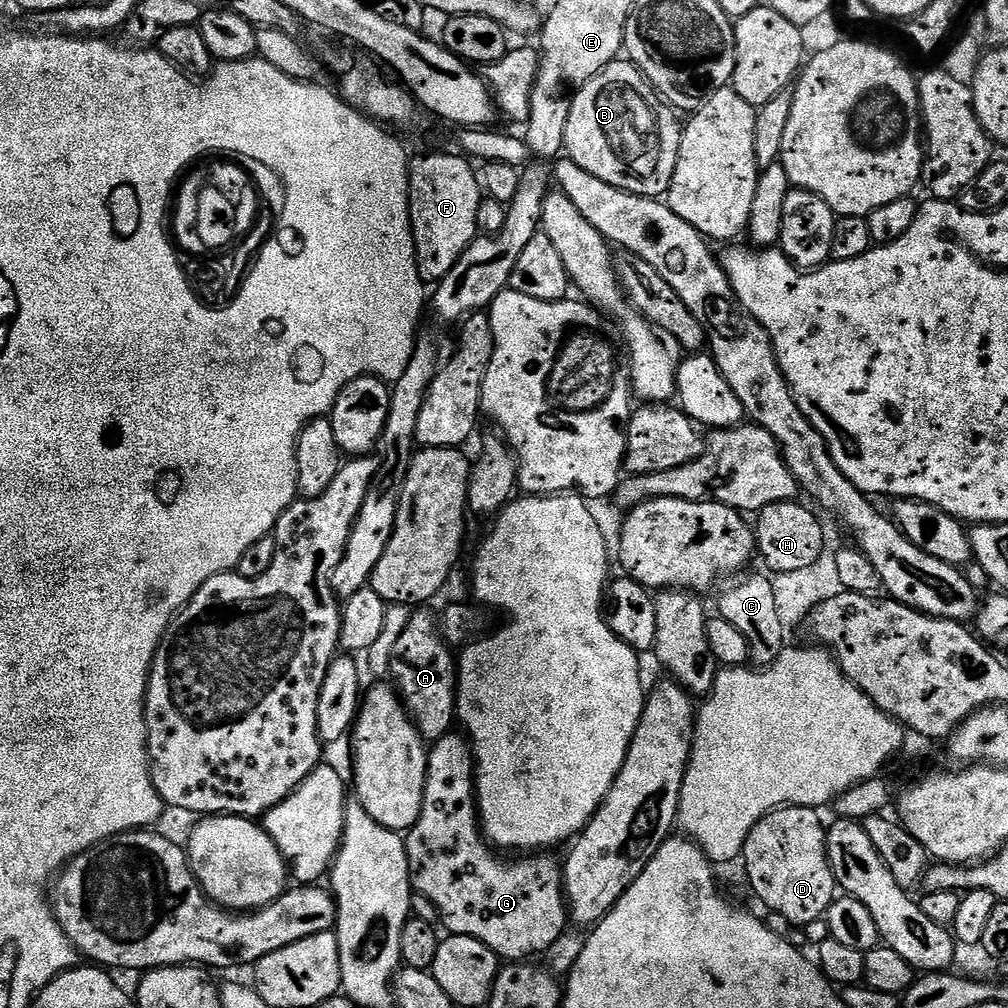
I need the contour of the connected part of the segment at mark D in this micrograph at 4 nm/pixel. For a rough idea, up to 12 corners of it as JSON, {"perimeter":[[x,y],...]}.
{"perimeter":[[814,808],[763,816],[744,843],[748,884],[798,926],[838,892]]}

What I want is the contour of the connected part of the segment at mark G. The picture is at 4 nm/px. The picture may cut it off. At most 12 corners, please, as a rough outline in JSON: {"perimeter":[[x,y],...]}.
{"perimeter":[[472,745],[428,748],[412,887],[501,961],[569,927],[561,861],[484,839]]}

